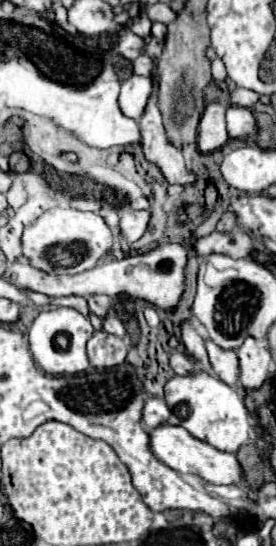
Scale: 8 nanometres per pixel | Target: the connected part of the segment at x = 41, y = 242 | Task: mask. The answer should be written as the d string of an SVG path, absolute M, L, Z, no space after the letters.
M53 209L43 213L33 225L23 229L21 249L23 257L39 271L51 275L75 275L93 269L113 247L113 231L101 215L83 213L77 209Z

